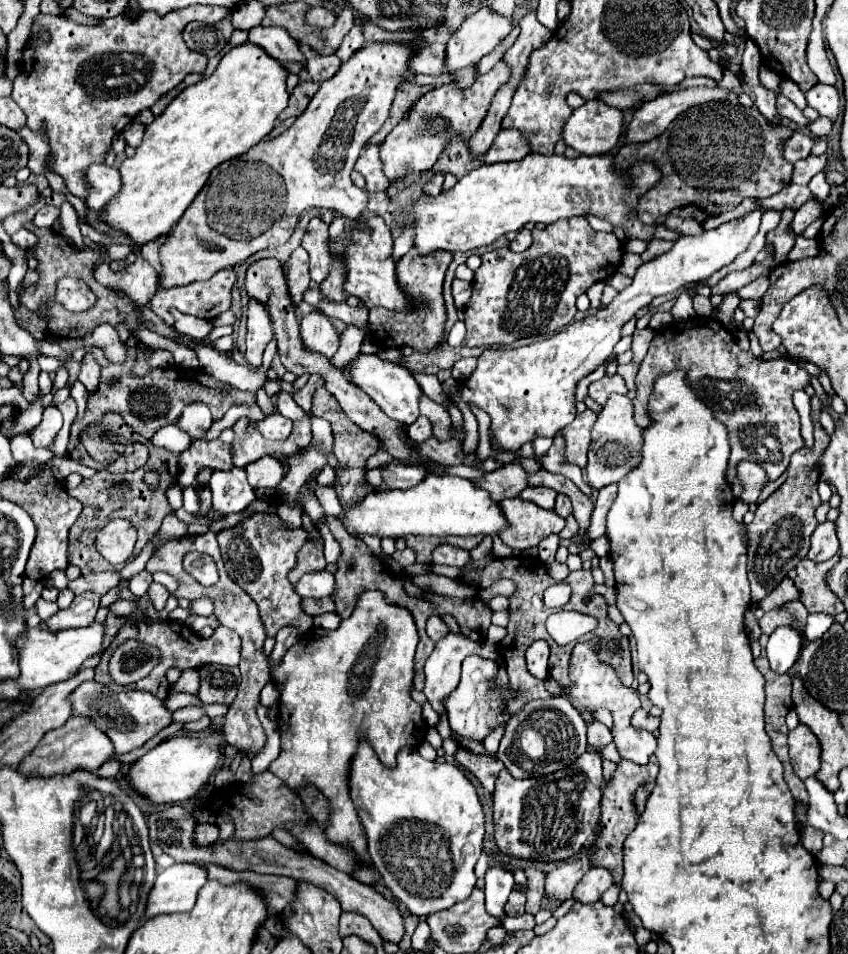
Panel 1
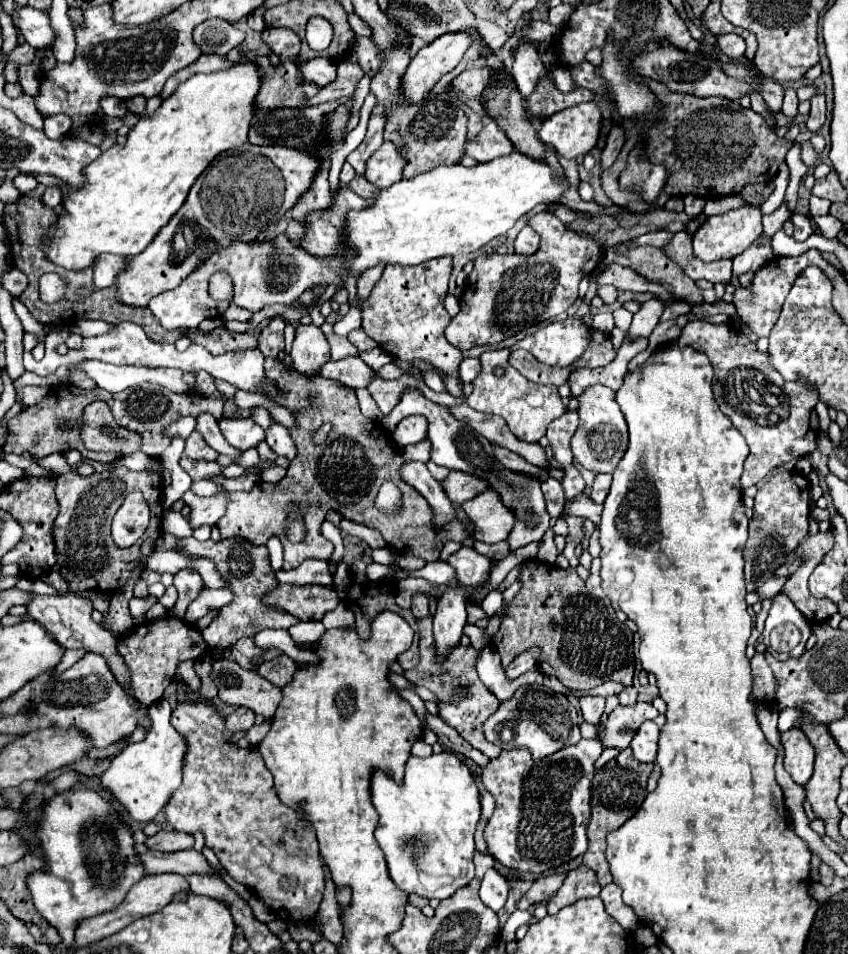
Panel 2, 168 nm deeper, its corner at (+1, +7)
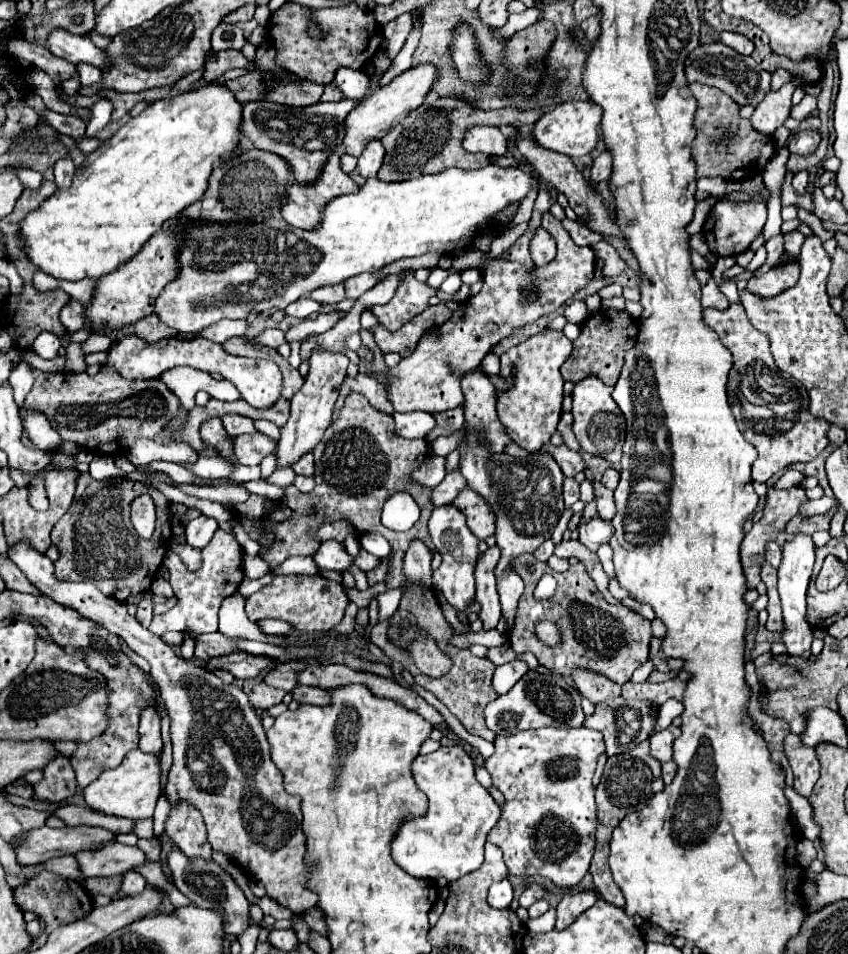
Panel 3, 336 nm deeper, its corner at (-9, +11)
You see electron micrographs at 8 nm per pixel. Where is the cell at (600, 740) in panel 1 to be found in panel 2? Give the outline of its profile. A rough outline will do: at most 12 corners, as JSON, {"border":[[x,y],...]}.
{"border":[[582,697],[580,711],[586,723],[598,725],[604,697]]}

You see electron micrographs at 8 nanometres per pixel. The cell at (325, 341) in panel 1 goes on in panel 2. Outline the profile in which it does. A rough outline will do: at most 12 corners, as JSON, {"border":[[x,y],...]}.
{"border":[[298,325],[292,365],[314,375],[330,361],[330,345],[316,325]]}

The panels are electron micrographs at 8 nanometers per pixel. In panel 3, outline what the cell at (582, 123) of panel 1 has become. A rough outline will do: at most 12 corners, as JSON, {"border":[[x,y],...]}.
{"border":[[554,105],[534,123],[534,141],[568,157],[598,141],[602,109]]}

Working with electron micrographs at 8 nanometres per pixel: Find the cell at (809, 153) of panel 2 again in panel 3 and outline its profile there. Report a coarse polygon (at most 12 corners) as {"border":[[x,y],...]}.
{"border":[[800,129],[788,141],[790,153],[808,155],[820,145],[816,129]]}

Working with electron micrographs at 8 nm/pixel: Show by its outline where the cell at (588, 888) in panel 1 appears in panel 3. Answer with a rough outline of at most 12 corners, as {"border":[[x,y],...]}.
{"border":[[594,891],[566,895],[556,929],[566,929],[596,903]]}

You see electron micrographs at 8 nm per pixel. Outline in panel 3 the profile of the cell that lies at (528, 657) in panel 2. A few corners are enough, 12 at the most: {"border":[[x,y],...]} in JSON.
{"border":[[524,661],[496,667],[492,687],[508,693],[526,671]]}

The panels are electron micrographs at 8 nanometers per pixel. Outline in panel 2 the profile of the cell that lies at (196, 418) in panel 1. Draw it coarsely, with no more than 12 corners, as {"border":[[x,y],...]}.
{"border":[[200,413],[196,431],[212,449],[232,459],[240,457],[232,445],[224,441],[218,419]]}

